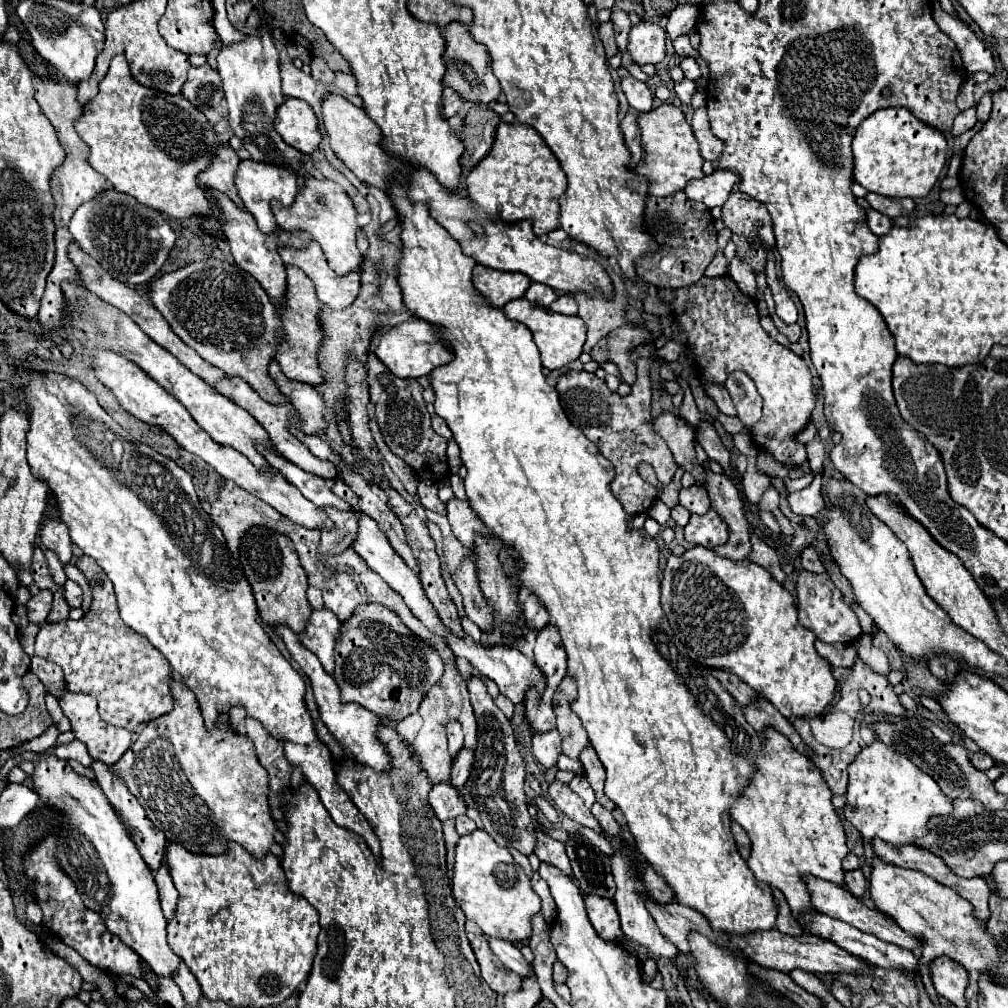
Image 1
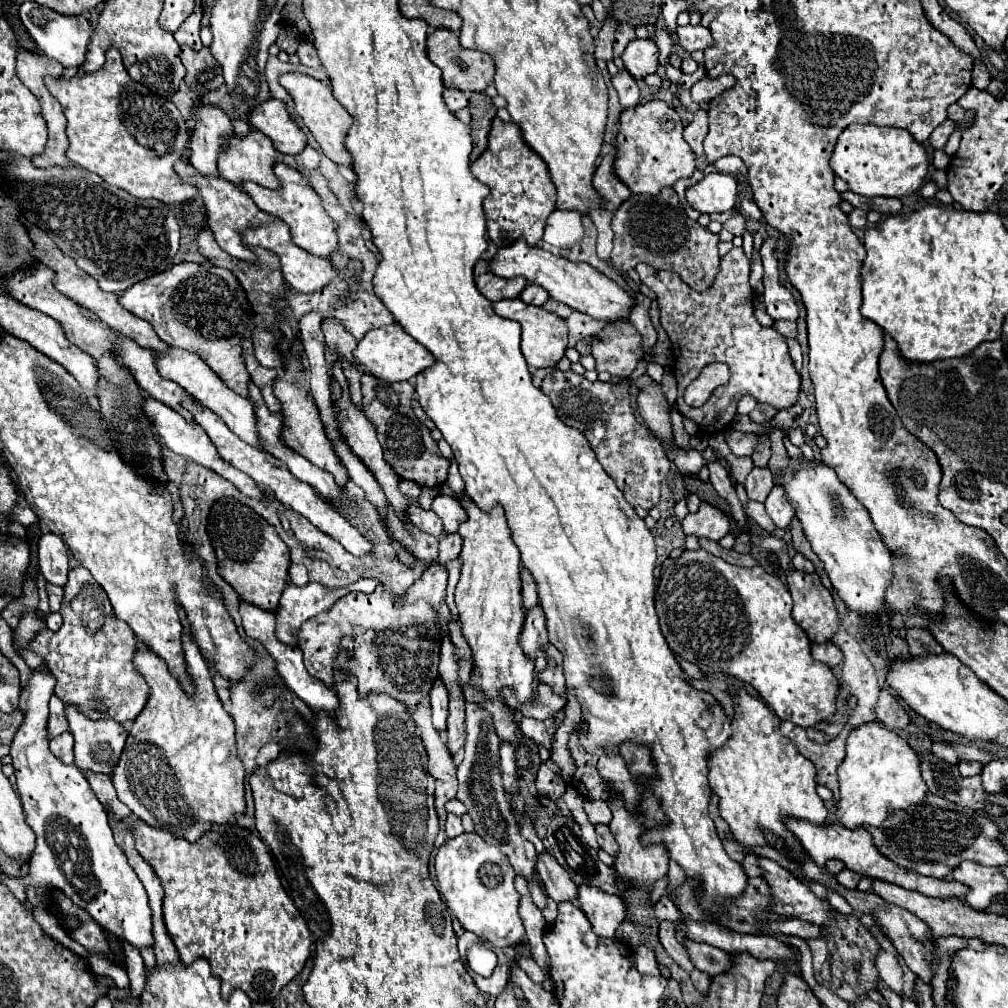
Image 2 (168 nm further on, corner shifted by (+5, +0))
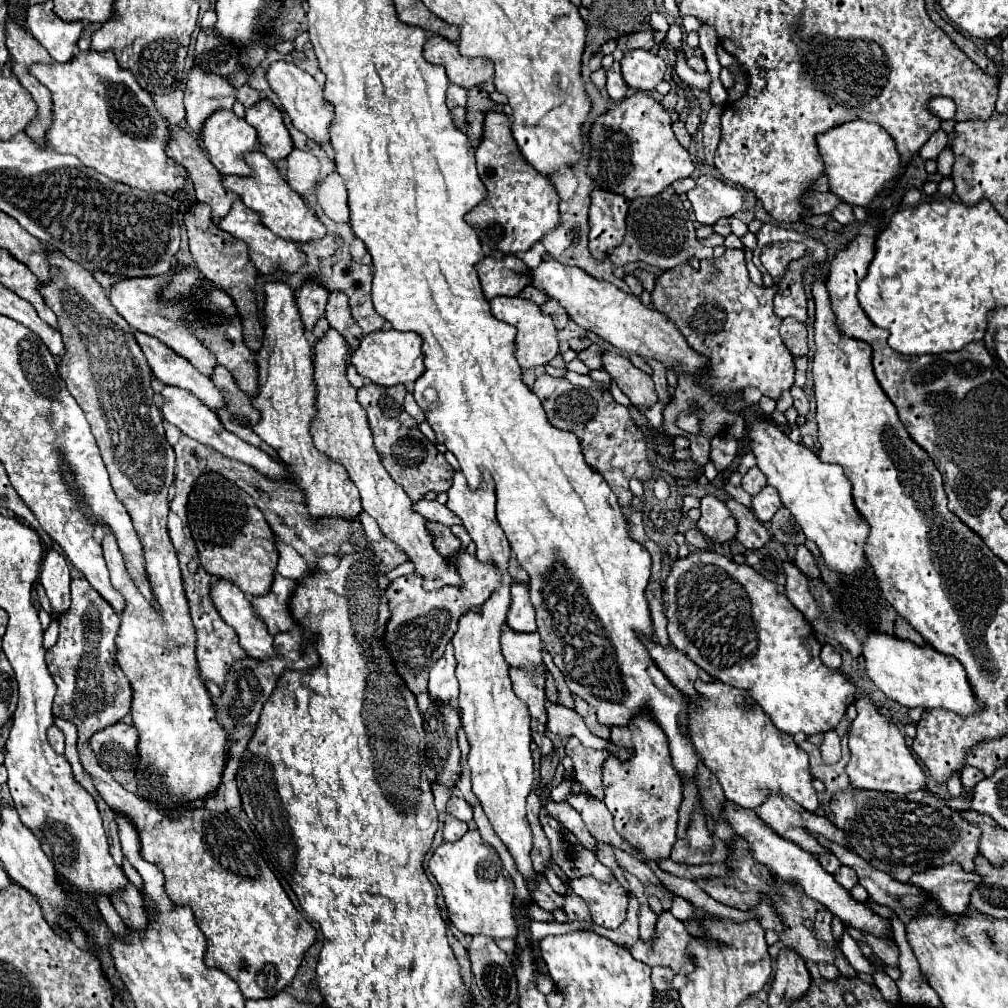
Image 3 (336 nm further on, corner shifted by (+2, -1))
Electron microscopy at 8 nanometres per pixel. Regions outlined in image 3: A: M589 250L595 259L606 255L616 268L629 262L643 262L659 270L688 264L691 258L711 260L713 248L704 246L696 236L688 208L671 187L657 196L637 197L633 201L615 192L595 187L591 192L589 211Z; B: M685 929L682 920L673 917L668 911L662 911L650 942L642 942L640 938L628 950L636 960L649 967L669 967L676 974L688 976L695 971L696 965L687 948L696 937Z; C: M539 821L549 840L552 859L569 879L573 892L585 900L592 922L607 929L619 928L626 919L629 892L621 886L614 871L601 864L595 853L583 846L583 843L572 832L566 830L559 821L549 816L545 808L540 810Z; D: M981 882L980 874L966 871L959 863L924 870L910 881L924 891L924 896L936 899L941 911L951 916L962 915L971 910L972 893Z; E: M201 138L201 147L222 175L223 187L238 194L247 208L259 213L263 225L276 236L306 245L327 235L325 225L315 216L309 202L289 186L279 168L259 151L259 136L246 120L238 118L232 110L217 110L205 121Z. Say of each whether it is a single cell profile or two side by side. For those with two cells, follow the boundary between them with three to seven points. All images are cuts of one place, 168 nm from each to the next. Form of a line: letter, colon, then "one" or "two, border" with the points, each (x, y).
A: two, border (630, 201), (625, 216), (624, 236), (609, 255)
B: one
C: two, border (615, 879), (600, 881), (595, 877), (585, 875), (573, 877), (569, 880)
D: one
E: two, border (258, 151), (251, 151), (244, 157), (253, 171), (252, 174), (222, 175)

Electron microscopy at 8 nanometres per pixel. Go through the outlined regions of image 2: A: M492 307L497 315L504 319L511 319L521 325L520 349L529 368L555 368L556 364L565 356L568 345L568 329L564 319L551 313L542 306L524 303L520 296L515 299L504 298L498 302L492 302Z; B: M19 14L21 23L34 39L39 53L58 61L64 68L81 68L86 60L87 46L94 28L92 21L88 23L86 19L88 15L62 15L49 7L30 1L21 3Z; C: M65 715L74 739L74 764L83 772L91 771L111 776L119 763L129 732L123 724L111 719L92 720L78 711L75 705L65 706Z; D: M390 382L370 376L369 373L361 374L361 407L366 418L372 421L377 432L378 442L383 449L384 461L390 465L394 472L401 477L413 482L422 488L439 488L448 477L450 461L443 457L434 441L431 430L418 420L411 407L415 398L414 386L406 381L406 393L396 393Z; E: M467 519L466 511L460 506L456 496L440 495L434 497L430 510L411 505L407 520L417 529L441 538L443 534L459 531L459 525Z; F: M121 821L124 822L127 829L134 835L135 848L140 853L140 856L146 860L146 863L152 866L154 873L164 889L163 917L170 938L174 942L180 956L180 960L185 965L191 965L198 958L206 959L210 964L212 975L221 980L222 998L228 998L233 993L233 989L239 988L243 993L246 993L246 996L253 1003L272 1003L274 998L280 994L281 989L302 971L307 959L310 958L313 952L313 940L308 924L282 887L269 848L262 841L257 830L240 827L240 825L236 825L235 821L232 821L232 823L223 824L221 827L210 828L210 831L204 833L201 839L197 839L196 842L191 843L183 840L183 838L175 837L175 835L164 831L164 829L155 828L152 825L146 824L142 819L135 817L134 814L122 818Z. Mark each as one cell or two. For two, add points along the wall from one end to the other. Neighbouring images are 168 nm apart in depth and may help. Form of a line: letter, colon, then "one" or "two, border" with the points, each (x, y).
A: one
B: one
C: one
D: one
E: two, border (430, 510), (441, 521), (444, 532)
F: one

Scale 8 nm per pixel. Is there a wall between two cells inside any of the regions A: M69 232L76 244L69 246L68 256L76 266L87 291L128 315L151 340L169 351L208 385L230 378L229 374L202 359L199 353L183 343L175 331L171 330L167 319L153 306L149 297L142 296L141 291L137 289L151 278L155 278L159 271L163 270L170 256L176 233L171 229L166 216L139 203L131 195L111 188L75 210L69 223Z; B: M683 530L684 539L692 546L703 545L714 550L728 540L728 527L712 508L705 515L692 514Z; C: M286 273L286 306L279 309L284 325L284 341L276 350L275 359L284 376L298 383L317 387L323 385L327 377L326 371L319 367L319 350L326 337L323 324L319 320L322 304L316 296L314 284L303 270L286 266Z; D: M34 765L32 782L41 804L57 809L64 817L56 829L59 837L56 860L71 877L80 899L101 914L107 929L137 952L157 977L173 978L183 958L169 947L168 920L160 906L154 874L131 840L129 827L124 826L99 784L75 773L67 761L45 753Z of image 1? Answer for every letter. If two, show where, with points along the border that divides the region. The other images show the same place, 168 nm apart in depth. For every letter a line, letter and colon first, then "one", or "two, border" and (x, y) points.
A: two, border (76, 242), (82, 250), (90, 254), (115, 279), (136, 288)
B: one
C: one
D: one

